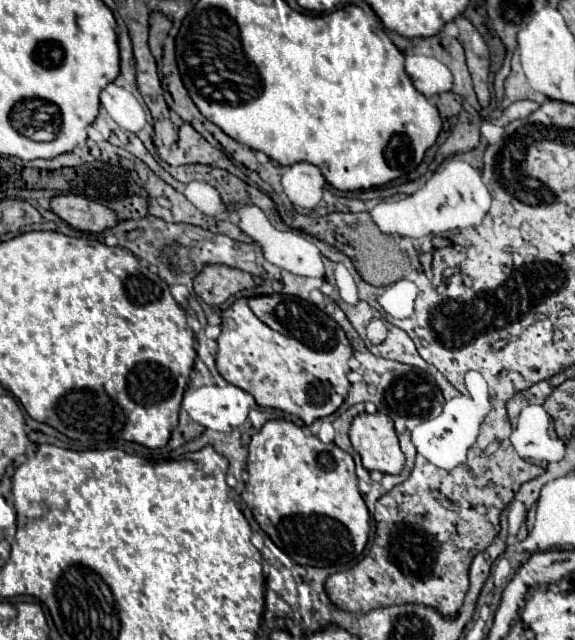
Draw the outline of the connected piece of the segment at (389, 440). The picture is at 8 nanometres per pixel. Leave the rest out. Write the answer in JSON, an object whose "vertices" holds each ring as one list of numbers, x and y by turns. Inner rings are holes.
{"vertices":[[361,413,353,419,349,429,353,449,361,455,367,471,381,471,399,475,405,465,405,455,399,449,393,421,383,413]]}

